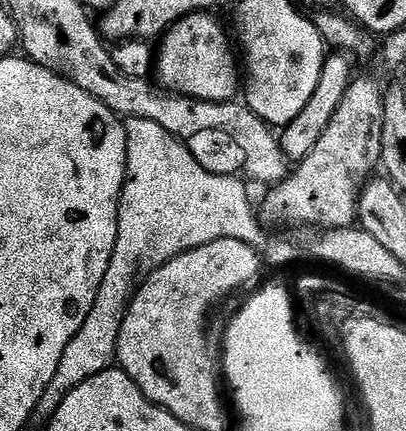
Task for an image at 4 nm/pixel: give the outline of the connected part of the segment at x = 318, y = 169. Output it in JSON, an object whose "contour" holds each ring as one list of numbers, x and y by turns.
{"contour":[[355,76,350,82,350,89,344,95,332,123,320,143,308,151,304,160,293,166,292,172,269,190,270,193,260,205,260,221,263,226,270,225,311,225,314,231,327,229,348,229,358,220,358,196,362,187,375,176,382,156,380,155,380,138,384,127,384,85,374,77]]}

